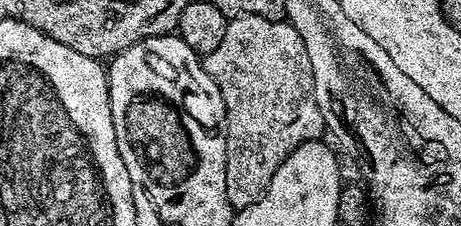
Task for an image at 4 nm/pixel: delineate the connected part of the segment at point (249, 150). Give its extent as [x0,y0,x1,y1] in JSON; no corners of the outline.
[202,16,326,210]

